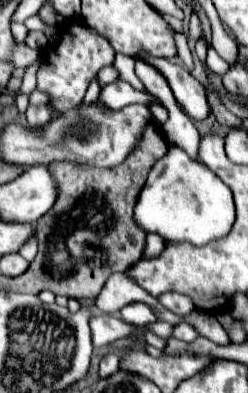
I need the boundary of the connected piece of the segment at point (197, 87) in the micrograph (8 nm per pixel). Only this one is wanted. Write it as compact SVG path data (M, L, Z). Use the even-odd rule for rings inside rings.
M140 51L136 57L140 57L144 63L152 65L156 71L160 71L164 75L164 79L168 81L176 101L184 107L184 111L190 115L190 117L196 117L196 119L206 119L210 107L208 107L208 101L206 101L206 89L200 81L196 81L188 69L180 67L180 65L174 65L172 61L168 59L162 59L162 57L154 57L146 51Z

